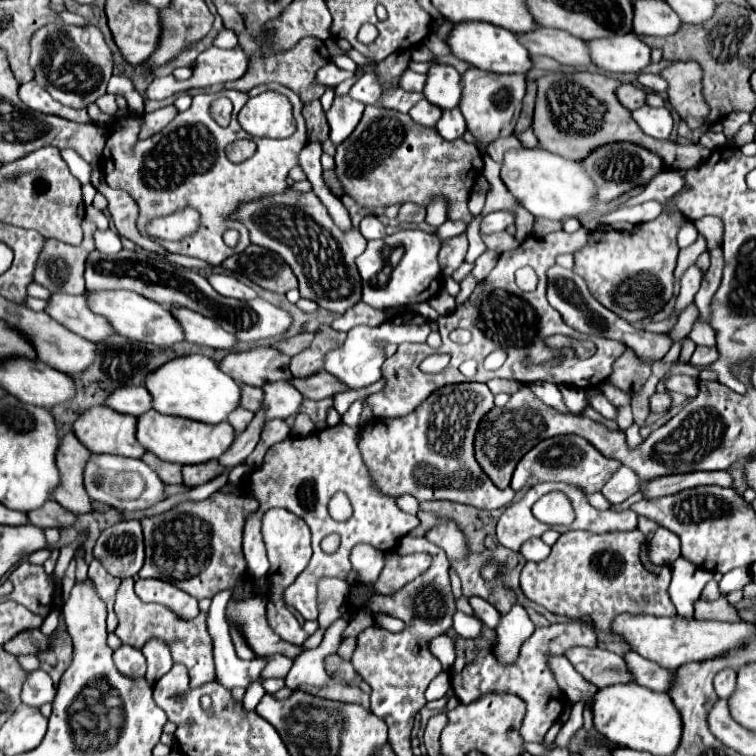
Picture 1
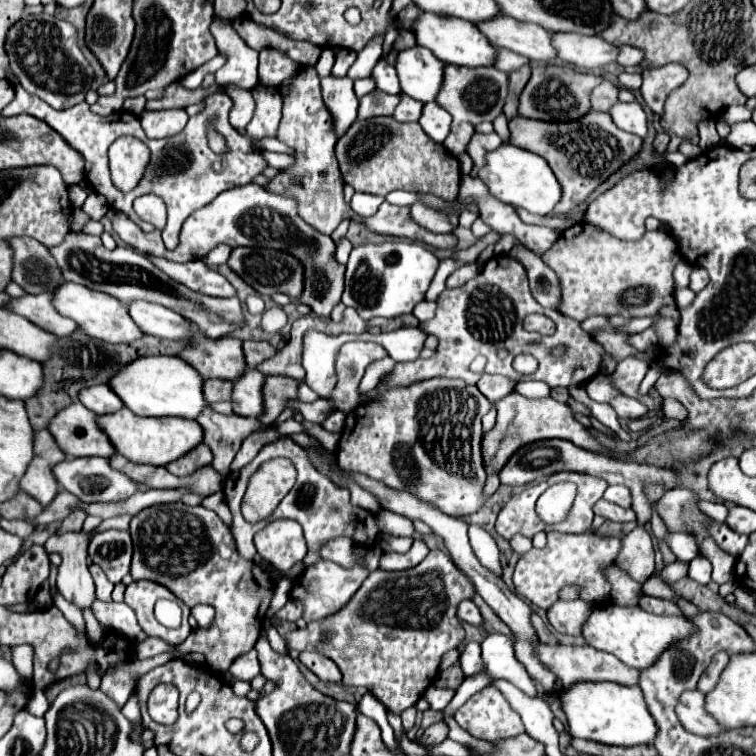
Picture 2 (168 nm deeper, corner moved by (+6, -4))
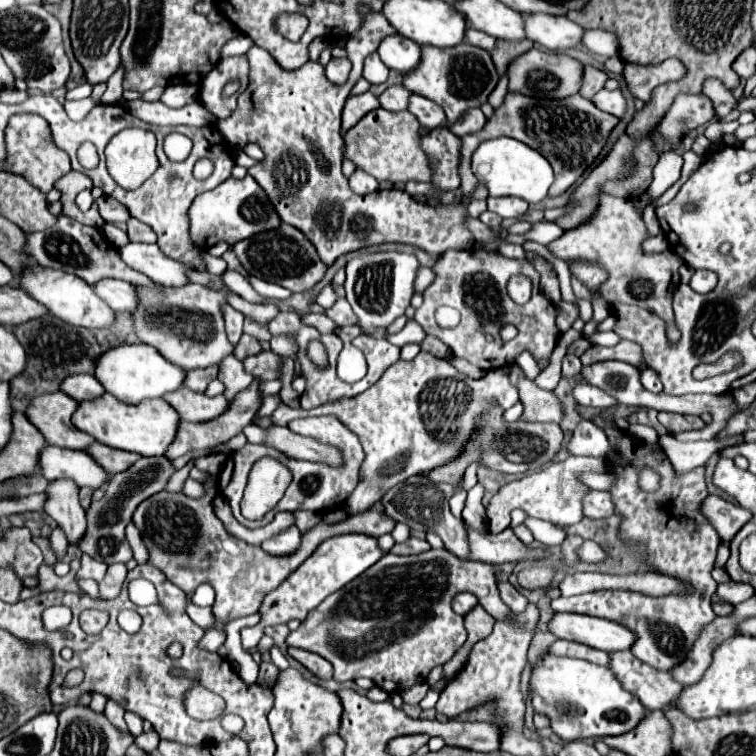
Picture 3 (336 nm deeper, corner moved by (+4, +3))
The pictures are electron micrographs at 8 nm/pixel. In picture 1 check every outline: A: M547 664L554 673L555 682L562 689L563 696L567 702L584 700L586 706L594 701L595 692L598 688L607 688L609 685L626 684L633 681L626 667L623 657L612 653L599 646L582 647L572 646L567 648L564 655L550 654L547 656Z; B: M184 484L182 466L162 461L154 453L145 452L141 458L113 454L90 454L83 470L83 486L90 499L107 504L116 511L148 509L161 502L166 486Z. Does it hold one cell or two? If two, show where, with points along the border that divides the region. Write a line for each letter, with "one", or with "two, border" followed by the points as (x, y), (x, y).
A: two, border (564, 655), (587, 681), (598, 687)
B: two, border (139, 458), (154, 471), (166, 485)

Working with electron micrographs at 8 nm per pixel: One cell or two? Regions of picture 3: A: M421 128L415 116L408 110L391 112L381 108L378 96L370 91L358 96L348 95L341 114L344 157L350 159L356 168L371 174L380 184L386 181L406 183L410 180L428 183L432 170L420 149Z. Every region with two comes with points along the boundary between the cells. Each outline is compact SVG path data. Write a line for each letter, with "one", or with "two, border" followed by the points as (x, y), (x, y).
A: two, border (380, 107), (371, 109), (343, 134)

